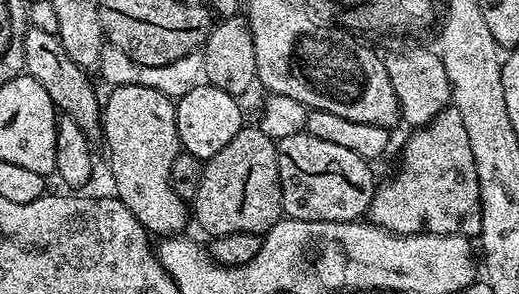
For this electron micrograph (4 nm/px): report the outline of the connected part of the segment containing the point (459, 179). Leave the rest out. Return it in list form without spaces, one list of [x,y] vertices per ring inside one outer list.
[[[447,108],[435,116],[426,126],[414,129],[401,154],[401,167],[394,178],[378,185],[373,191],[369,205],[368,221],[382,226],[392,234],[461,234],[473,240],[481,232],[481,197],[475,185],[475,167],[471,156],[471,140],[463,128],[463,116],[452,108]]]

